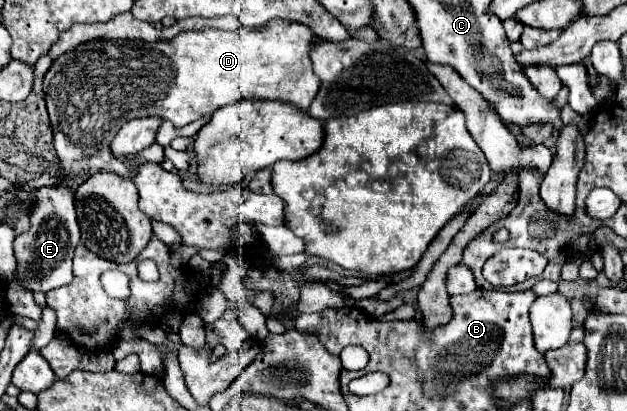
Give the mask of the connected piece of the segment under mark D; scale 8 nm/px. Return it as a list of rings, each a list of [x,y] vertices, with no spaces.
[[[273,19],[263,27],[237,31],[181,31],[169,41],[153,43],[93,39],[59,55],[43,77],[43,91],[65,181],[97,171],[135,175],[109,151],[117,129],[135,117],[159,115],[183,127],[241,99],[285,101],[309,109],[321,85],[309,61],[309,41],[315,37],[307,25]]]

